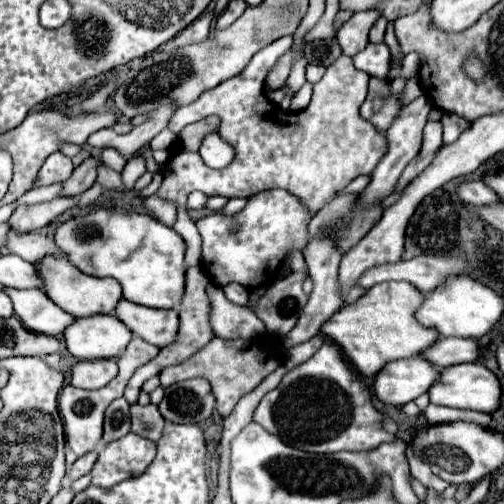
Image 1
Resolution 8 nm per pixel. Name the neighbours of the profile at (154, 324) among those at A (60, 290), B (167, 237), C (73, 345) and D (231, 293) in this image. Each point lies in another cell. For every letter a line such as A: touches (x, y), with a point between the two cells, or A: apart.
A: touches (117, 304)
B: touches (147, 305)
C: touches (124, 323)
D: apart

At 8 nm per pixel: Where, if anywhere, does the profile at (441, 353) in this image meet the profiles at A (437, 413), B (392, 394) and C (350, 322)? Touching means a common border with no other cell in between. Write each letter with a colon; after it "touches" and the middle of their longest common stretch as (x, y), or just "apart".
A: apart
B: touches (431, 362)
C: touches (431, 344)

